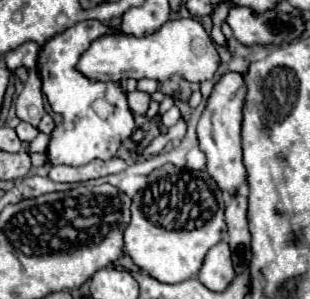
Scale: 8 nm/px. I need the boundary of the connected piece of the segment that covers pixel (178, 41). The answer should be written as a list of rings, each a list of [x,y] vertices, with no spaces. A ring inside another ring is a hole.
[[[174,19],[164,23],[158,35],[126,37],[116,33],[96,39],[82,55],[78,69],[90,79],[98,81],[126,81],[130,77],[134,79],[150,77],[156,81],[168,81],[174,75],[178,75],[186,81],[204,83],[214,77],[218,63],[220,63],[218,51],[206,29],[196,19]]]

